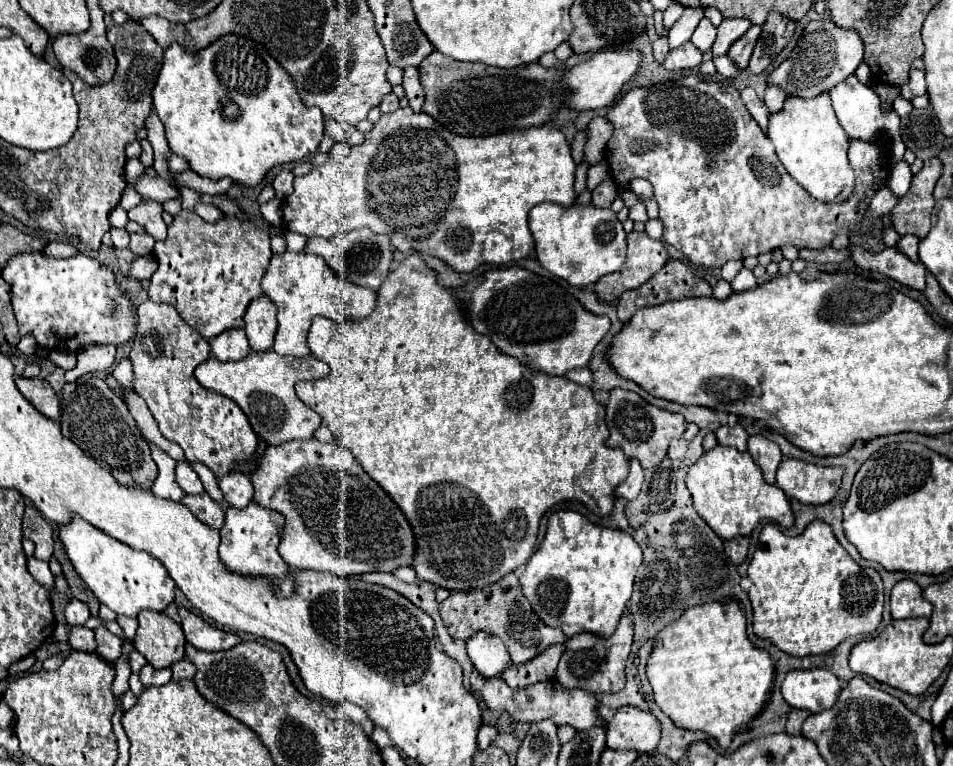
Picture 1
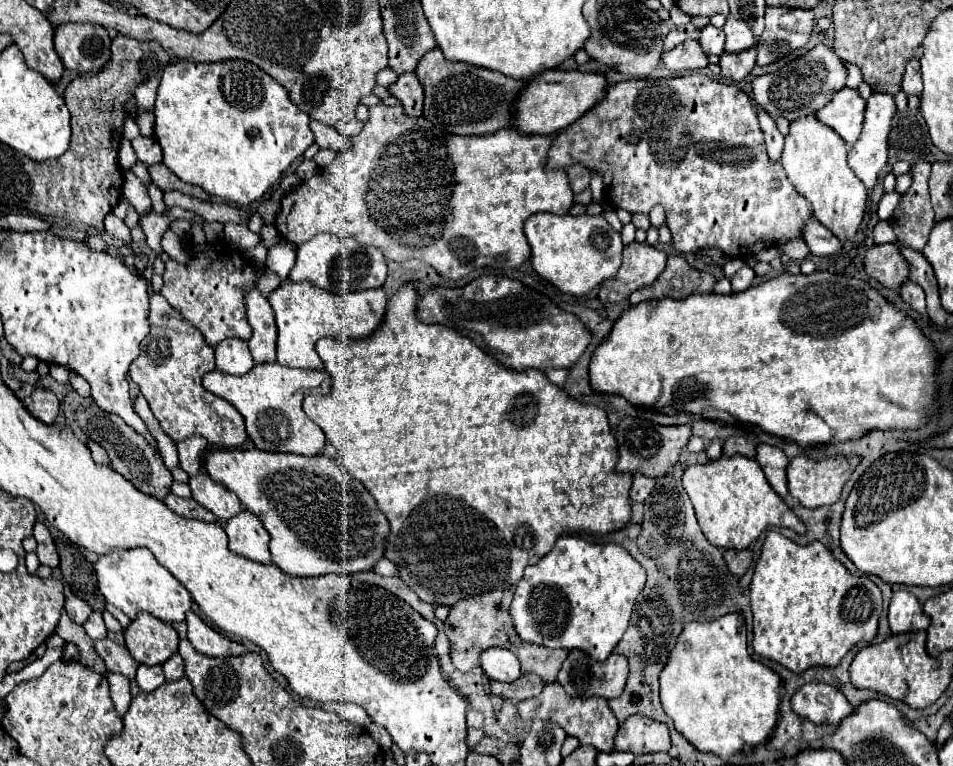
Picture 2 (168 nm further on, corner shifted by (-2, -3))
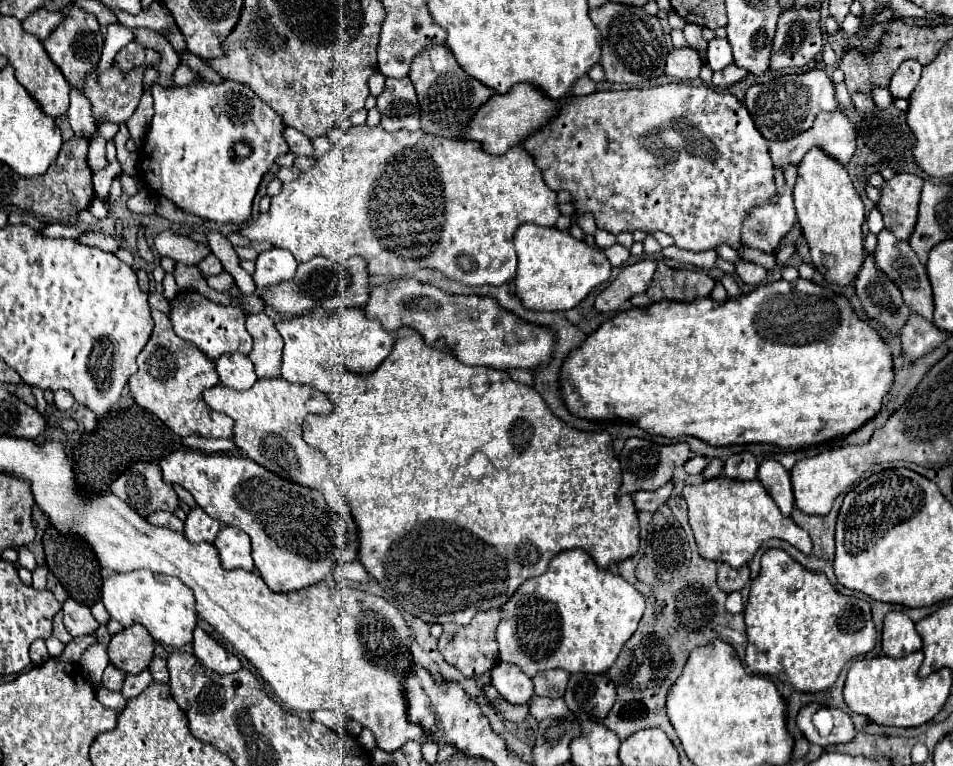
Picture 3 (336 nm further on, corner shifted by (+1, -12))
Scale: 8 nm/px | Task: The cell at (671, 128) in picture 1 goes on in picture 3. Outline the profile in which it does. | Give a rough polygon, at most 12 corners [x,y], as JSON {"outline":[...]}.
{"outline":[[563,102],[523,148],[613,234],[743,250],[777,194],[745,104]]}

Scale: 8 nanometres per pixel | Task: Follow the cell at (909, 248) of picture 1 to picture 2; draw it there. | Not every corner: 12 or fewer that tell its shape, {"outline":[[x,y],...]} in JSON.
{"outline":[[898,243],[874,245],[868,277],[894,291],[908,279]]}

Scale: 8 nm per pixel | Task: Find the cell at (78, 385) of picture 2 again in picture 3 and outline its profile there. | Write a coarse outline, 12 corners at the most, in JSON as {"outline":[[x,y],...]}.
{"outline":[[85,406],[77,408],[75,420],[91,432],[97,424],[95,416]]}

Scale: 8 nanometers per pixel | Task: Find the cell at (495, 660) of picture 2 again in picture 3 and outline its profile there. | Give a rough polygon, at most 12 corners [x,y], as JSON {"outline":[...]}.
{"outline":[[515,664],[491,668],[491,684],[511,704],[529,702],[533,682]]}

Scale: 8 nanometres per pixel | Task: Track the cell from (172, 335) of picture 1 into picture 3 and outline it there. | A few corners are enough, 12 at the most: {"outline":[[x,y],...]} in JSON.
{"outline":[[151,310],[133,400],[177,436],[233,438],[213,362]]}

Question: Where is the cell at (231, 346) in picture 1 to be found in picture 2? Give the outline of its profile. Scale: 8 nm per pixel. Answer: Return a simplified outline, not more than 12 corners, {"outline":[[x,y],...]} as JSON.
{"outline":[[224,339],[216,369],[244,375],[254,367],[248,343]]}

